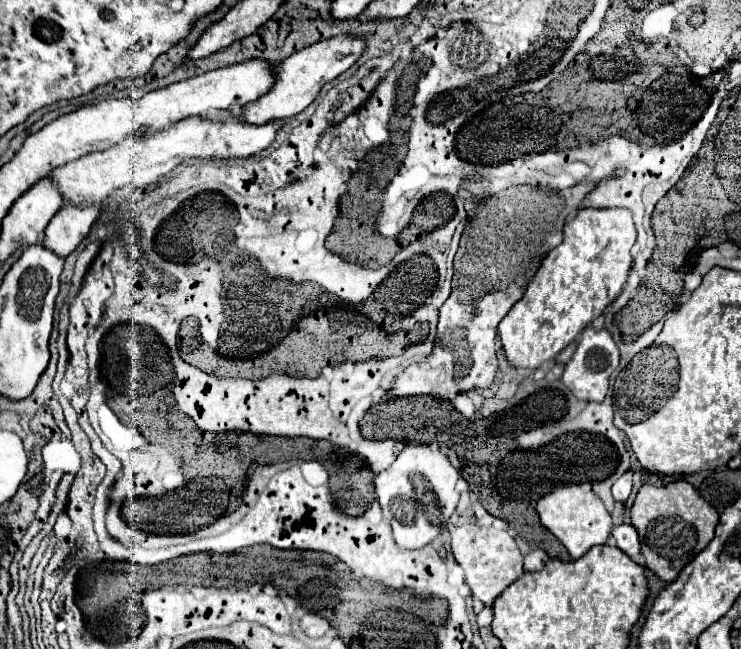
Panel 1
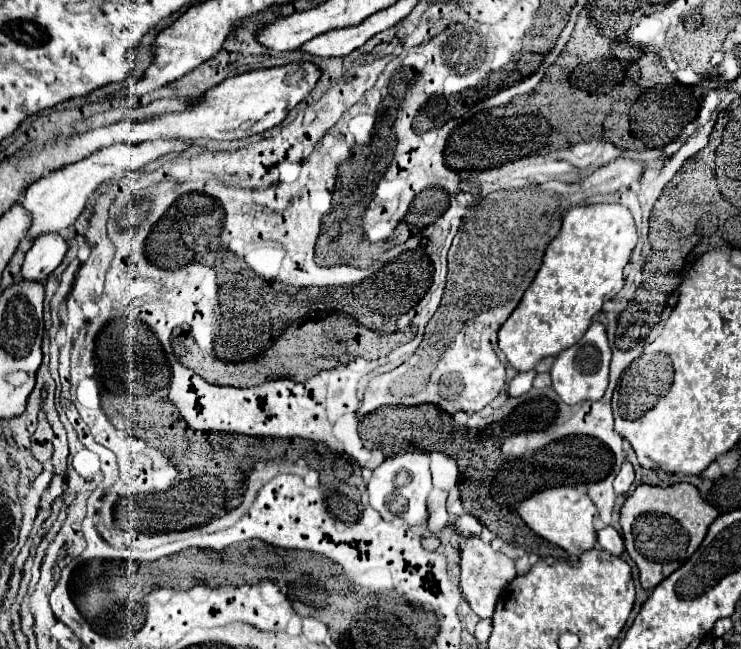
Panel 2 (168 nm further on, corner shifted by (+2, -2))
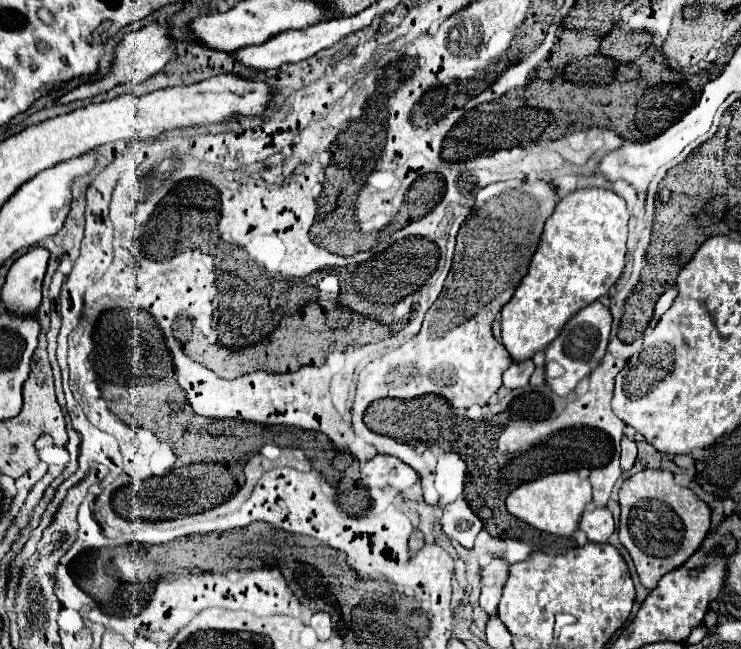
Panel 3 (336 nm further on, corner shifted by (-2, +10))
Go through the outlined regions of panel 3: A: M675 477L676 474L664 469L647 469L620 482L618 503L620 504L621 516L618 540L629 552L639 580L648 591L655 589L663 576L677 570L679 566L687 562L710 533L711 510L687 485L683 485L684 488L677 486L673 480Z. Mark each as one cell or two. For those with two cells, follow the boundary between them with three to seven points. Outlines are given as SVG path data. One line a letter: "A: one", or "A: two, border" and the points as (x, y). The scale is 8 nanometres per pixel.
A: one

